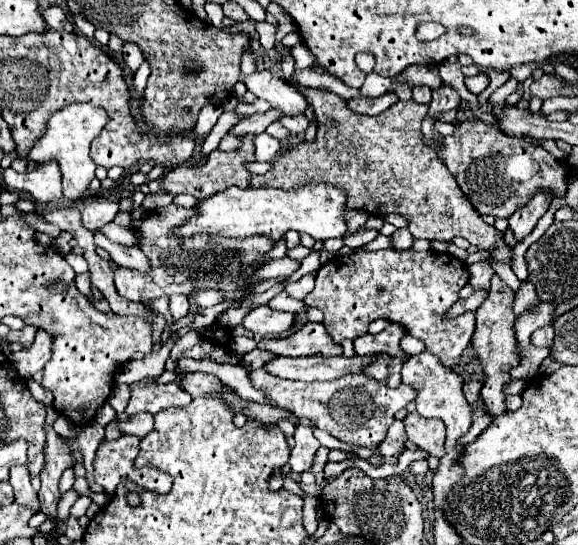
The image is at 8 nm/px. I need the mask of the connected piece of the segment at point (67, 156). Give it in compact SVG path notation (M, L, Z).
M72 103L50 117L46 135L40 141L36 141L36 145L32 147L26 161L38 161L44 165L46 165L46 161L56 161L60 167L60 173L62 173L64 197L78 201L84 195L84 191L88 189L90 181L94 179L96 163L88 155L90 143L102 131L102 127L106 123L108 123L108 115L102 107L94 107L88 103Z

